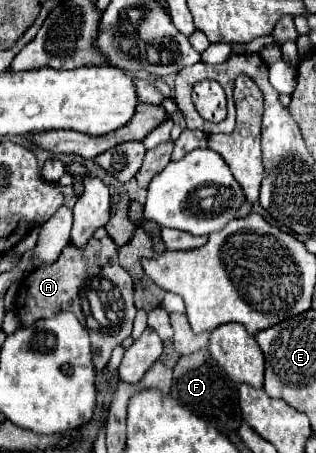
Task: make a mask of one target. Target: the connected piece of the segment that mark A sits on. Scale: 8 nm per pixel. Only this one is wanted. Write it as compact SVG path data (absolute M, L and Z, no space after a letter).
M105 236L101 240L89 240L83 248L69 242L53 264L41 264L31 274L27 274L19 288L17 310L23 326L31 326L35 320L51 318L57 310L71 310L83 326L87 326L87 316L83 314L83 296L89 300L91 316L99 322L99 328L91 328L91 354L97 372L105 368L111 358L111 350L131 336L135 302L133 302L133 282L129 274L121 268L117 260L115 242Z

